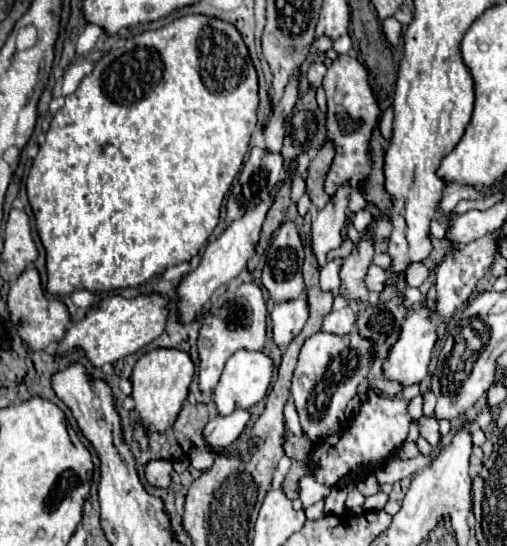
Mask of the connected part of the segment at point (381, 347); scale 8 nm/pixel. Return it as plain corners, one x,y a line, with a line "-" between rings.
385,286
375,304
367,304
357,312
357,330
361,336
373,340
373,362
387,360
391,346
399,338
401,322
405,320
405,298
397,286

